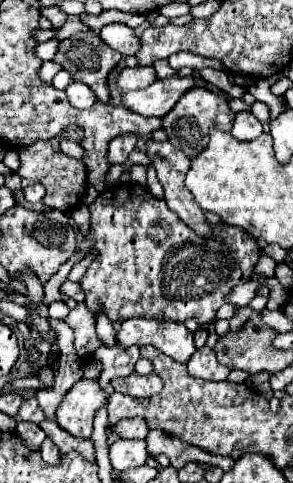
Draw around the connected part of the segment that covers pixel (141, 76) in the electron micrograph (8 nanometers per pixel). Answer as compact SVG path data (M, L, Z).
M126 67L120 71L120 75L116 77L116 85L122 89L122 91L128 91L128 89L144 89L146 85L150 85L152 81L156 79L156 71L154 67Z

